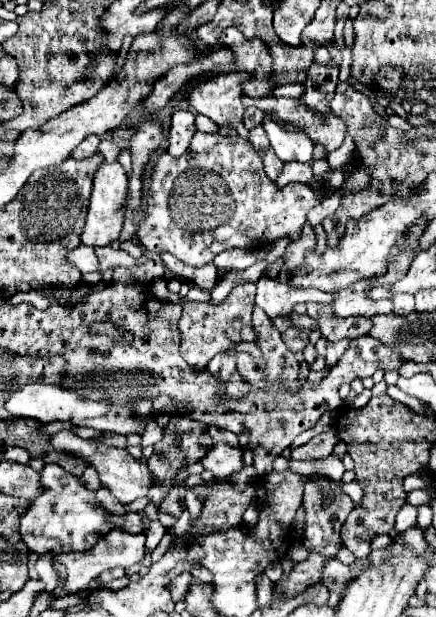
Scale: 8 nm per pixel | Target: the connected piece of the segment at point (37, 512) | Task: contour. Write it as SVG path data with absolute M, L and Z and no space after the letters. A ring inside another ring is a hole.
M46 464L42 470L42 486L42 496L20 518L20 534L30 552L42 556L46 552L58 554L58 550L88 550L96 544L98 532L110 532L110 524L106 522L108 512L96 502L94 492L84 486L82 478L66 472L58 464Z

